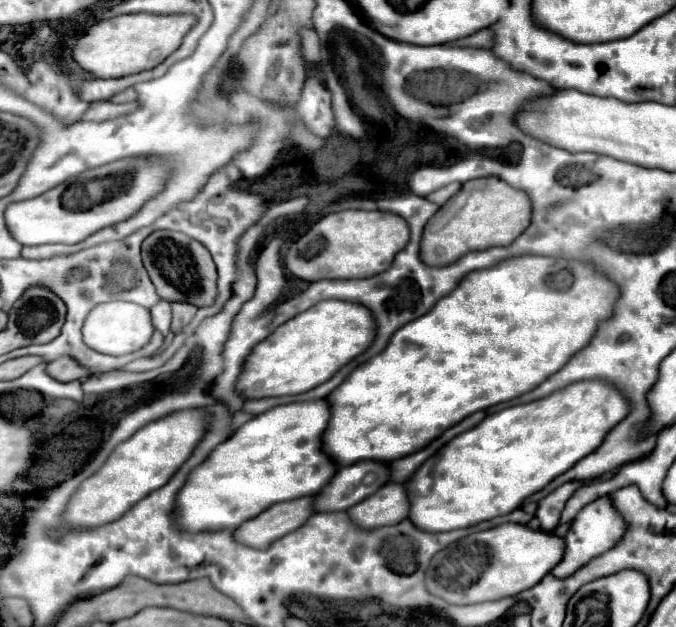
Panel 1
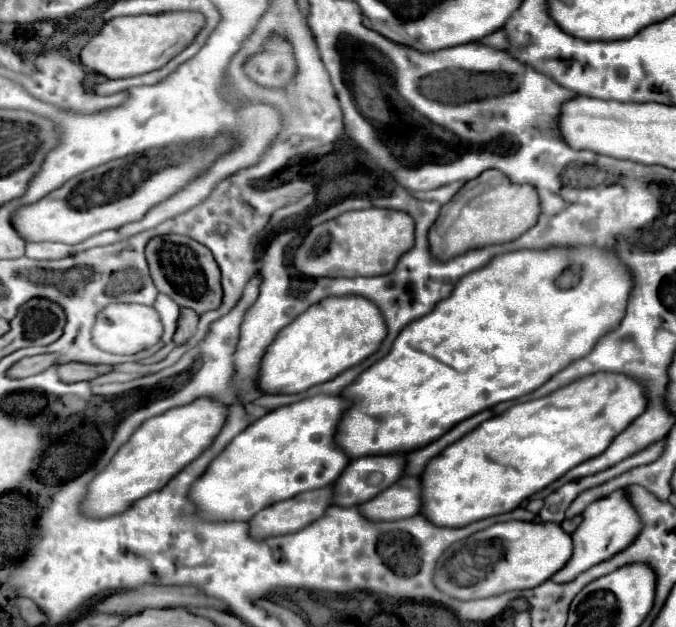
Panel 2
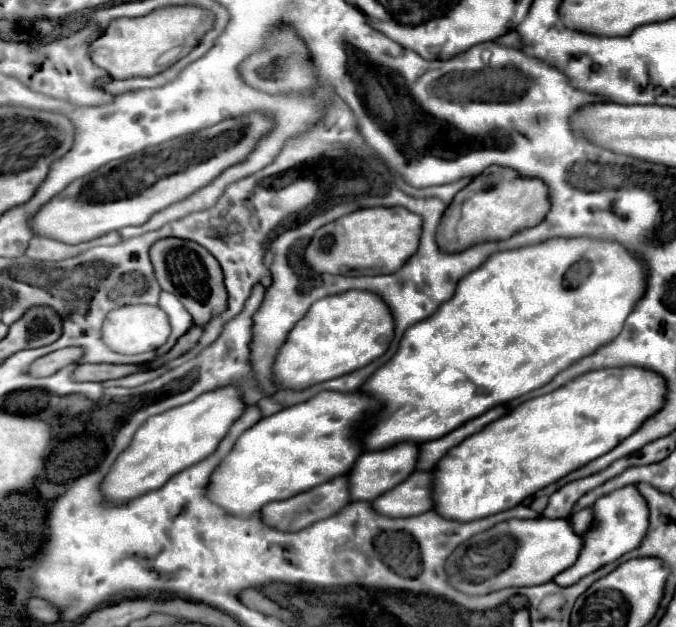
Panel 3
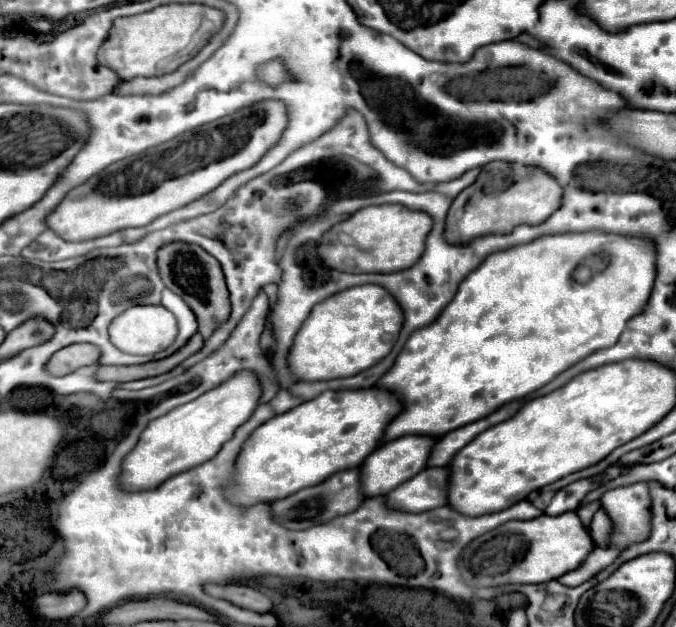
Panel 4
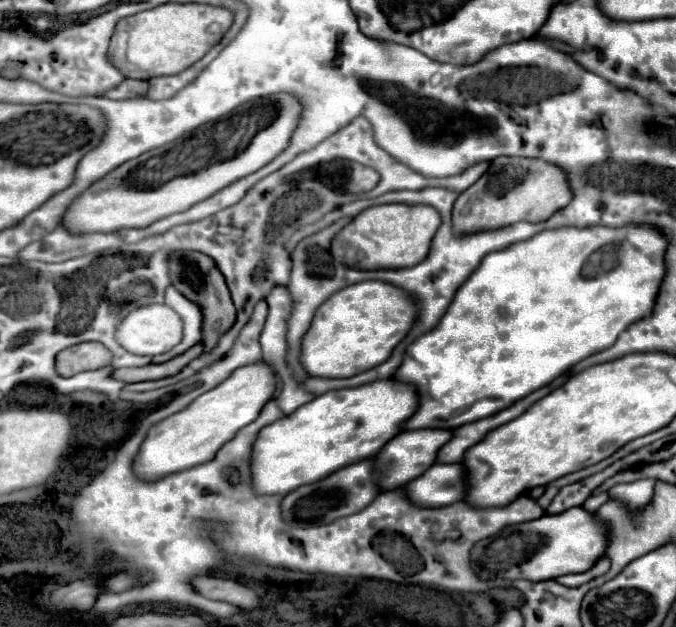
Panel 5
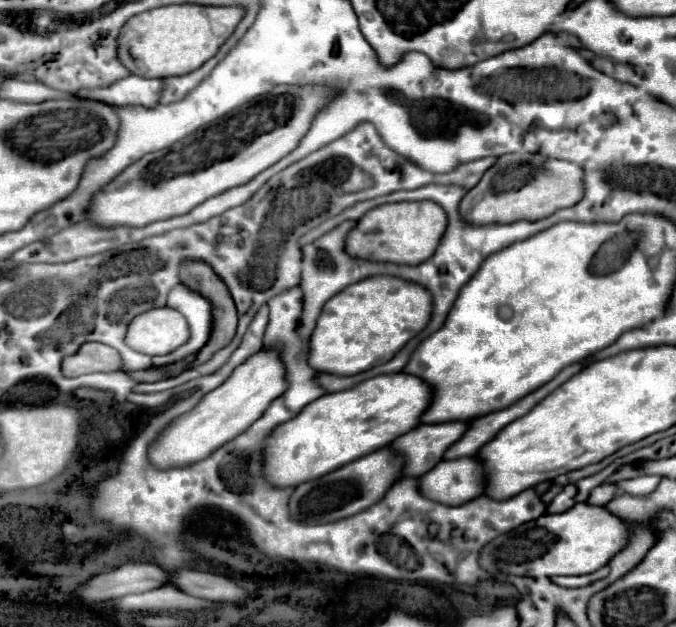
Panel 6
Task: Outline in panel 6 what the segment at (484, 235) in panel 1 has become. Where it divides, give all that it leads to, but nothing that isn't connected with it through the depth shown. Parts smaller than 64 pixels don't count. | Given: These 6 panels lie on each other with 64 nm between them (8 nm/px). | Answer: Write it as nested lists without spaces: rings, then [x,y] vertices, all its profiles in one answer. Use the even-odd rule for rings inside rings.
[[[506,154],[506,156],[500,156],[498,162],[482,176],[476,188],[468,190],[468,194],[460,202],[460,212],[464,212],[464,216],[468,216],[472,224],[494,224],[494,222],[508,224],[512,220],[540,220],[560,208],[574,206],[584,196],[582,176],[584,176],[584,170],[578,164],[572,164],[566,160],[548,158],[544,154]]]

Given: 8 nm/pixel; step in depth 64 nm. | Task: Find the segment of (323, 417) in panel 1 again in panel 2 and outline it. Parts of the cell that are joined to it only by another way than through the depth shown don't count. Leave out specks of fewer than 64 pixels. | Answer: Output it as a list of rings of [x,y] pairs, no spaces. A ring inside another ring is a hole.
[[[318,394],[276,408],[252,422],[192,486],[190,500],[200,508],[200,516],[206,520],[248,522],[268,504],[332,484],[350,462],[348,454],[336,444],[336,428],[350,408],[352,402],[344,400],[344,396]]]

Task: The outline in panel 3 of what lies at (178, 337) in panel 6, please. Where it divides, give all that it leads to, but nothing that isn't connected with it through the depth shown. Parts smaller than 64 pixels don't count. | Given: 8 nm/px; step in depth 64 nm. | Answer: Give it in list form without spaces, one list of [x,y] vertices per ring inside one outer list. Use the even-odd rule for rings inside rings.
[[[136,304],[136,306],[124,306],[114,310],[112,314],[108,314],[104,328],[102,328],[102,336],[104,342],[120,354],[142,354],[142,352],[152,352],[156,348],[160,348],[162,344],[166,344],[168,336],[170,336],[172,328],[168,322],[168,316],[164,310],[160,310],[158,306],[144,306],[144,304]]]

